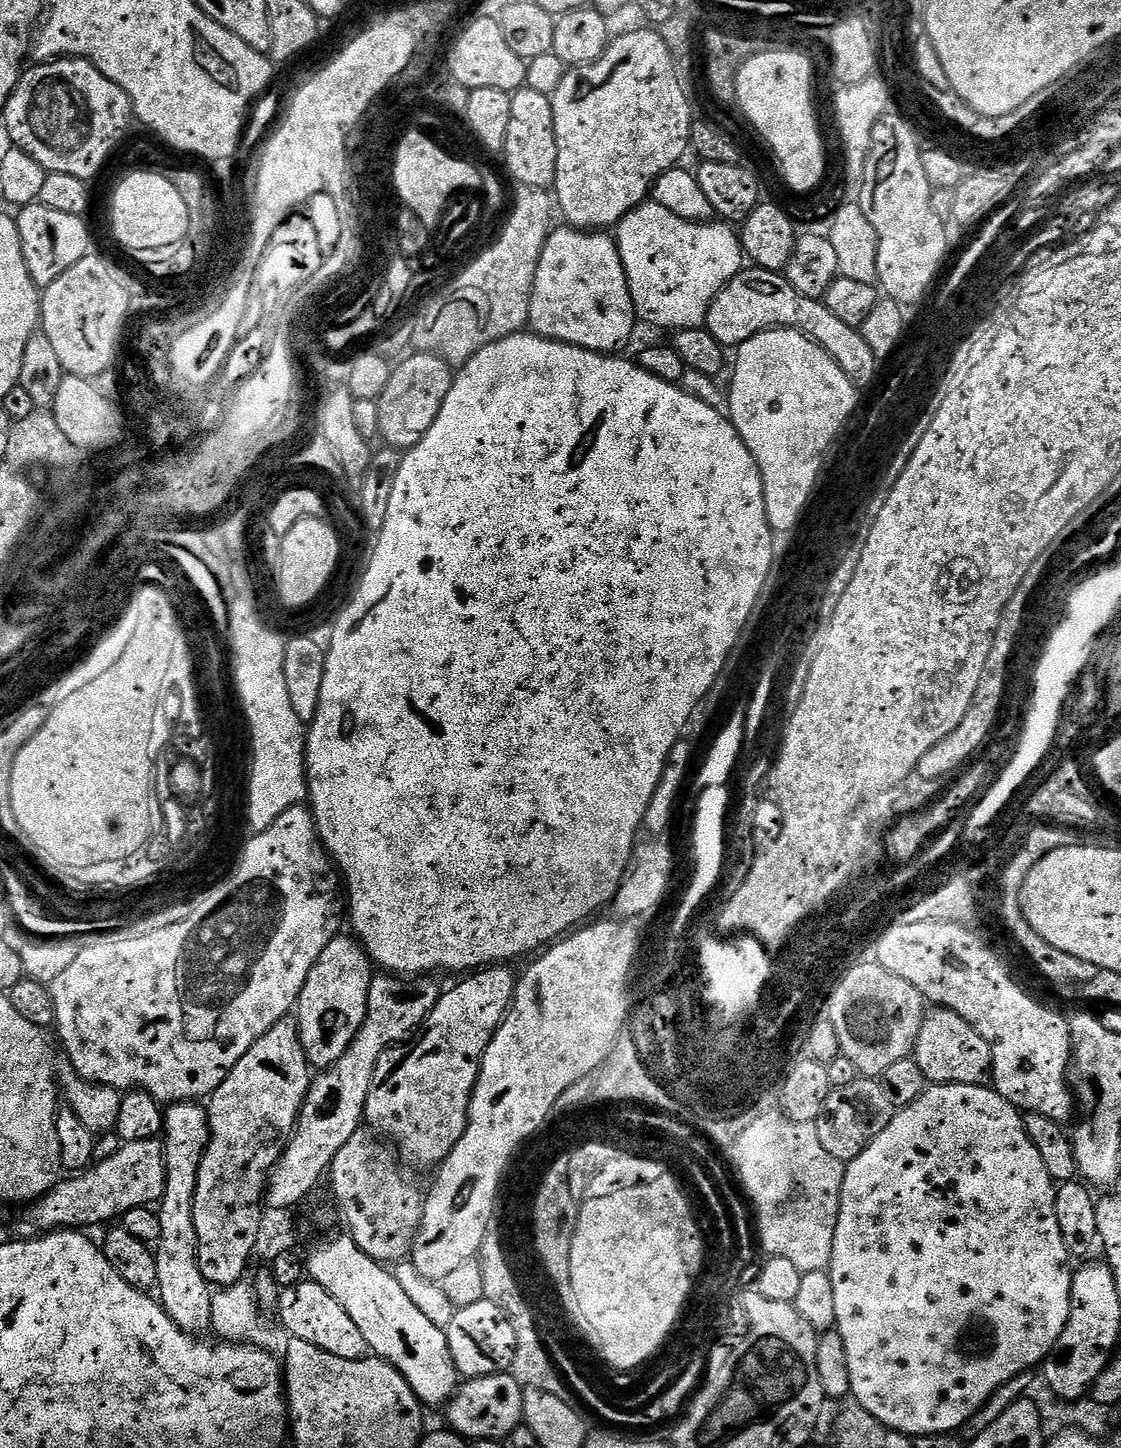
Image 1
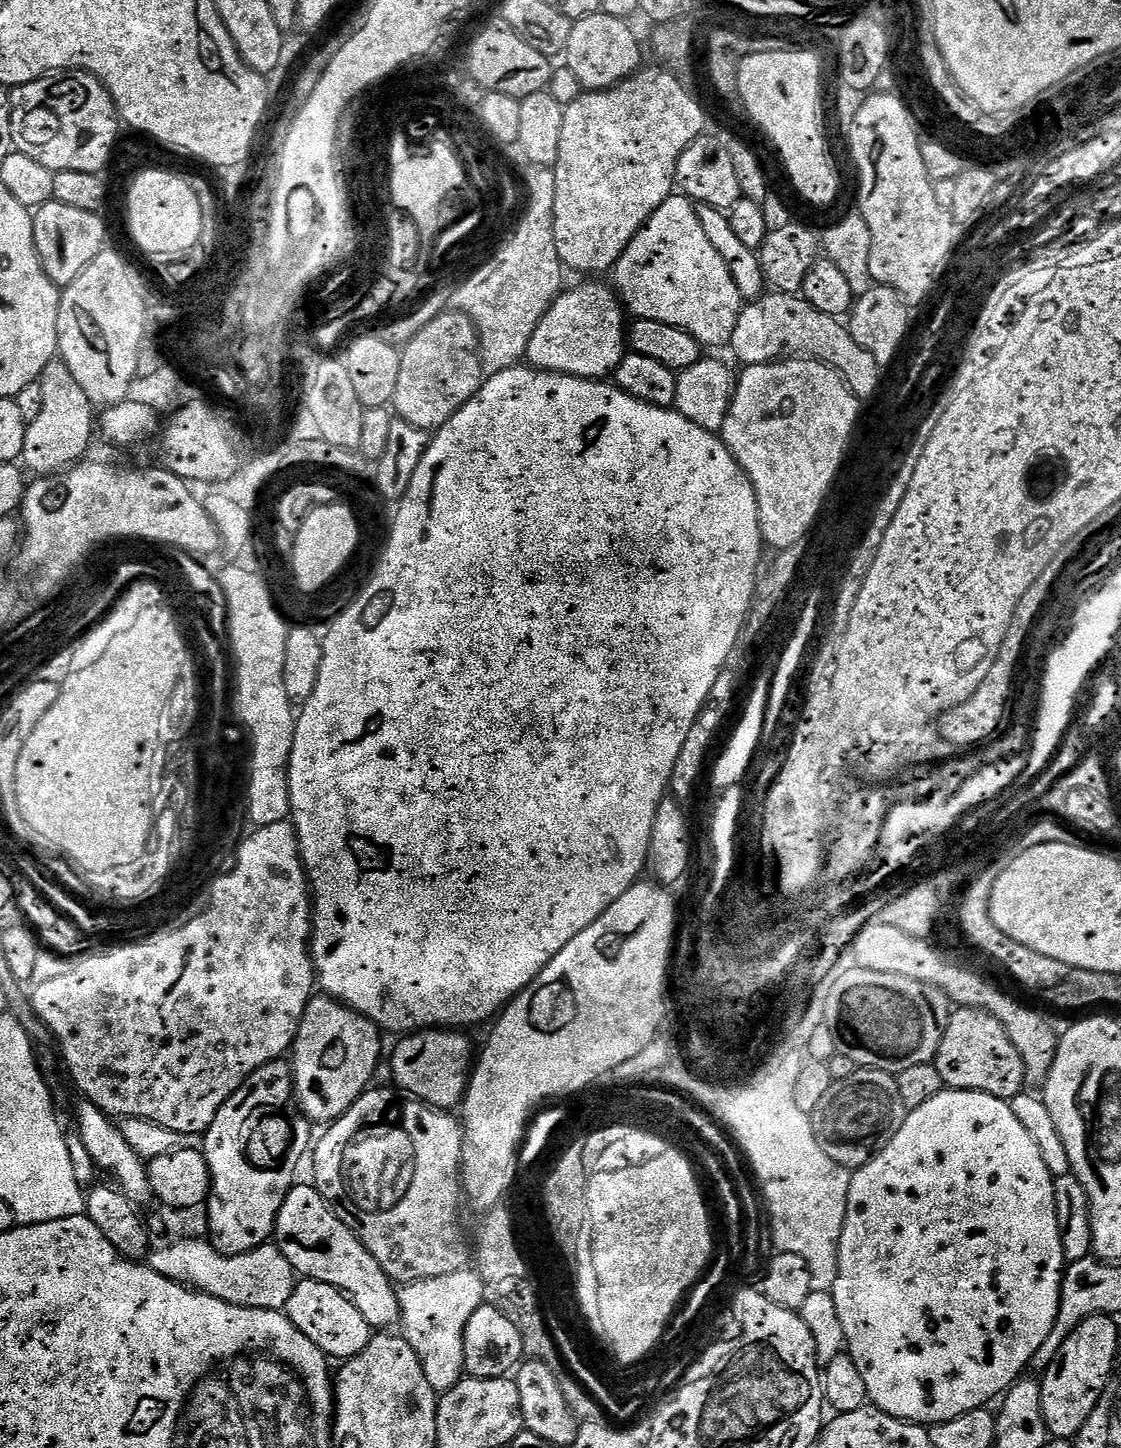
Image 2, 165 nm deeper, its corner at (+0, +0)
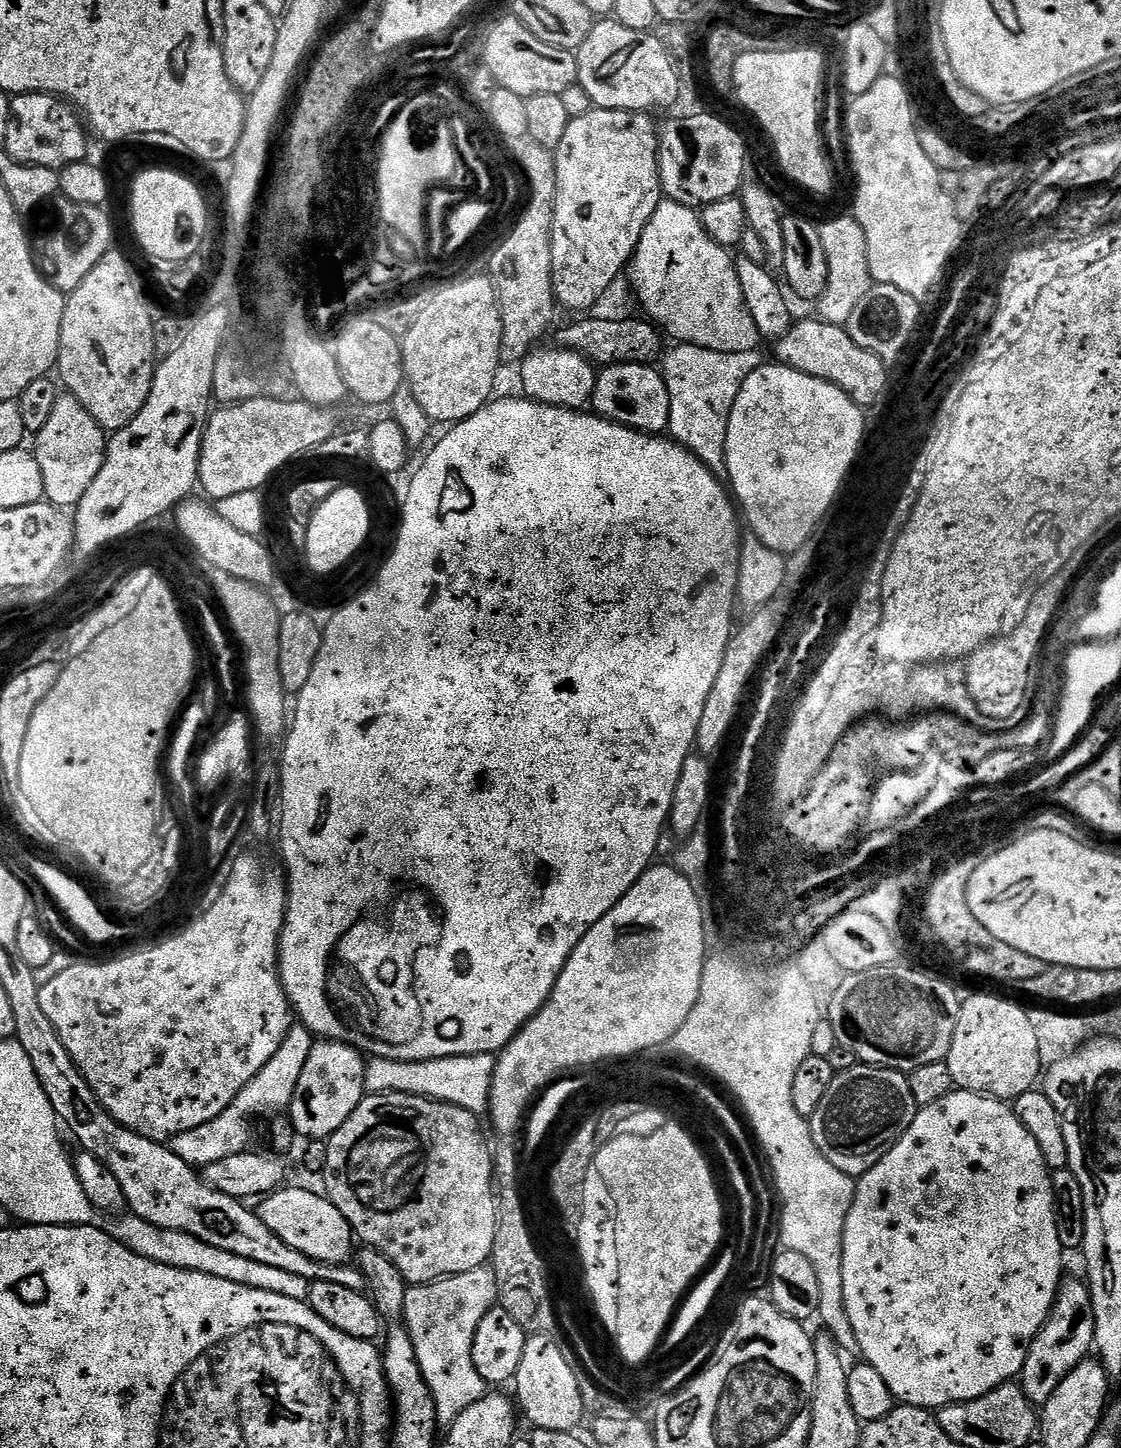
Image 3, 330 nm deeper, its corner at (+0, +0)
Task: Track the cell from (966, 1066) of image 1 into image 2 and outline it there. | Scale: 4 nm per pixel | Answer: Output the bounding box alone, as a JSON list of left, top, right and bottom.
[934,1007,1026,1102]

